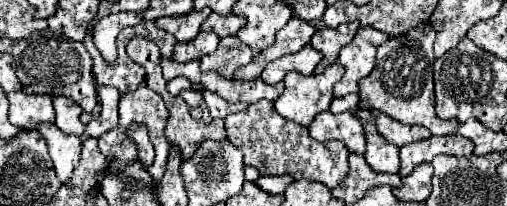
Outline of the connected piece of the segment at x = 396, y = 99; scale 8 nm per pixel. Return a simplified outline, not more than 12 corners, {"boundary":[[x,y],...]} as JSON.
{"boundary":[[431,23],[387,39],[359,81],[365,109],[451,135],[433,109]]}

